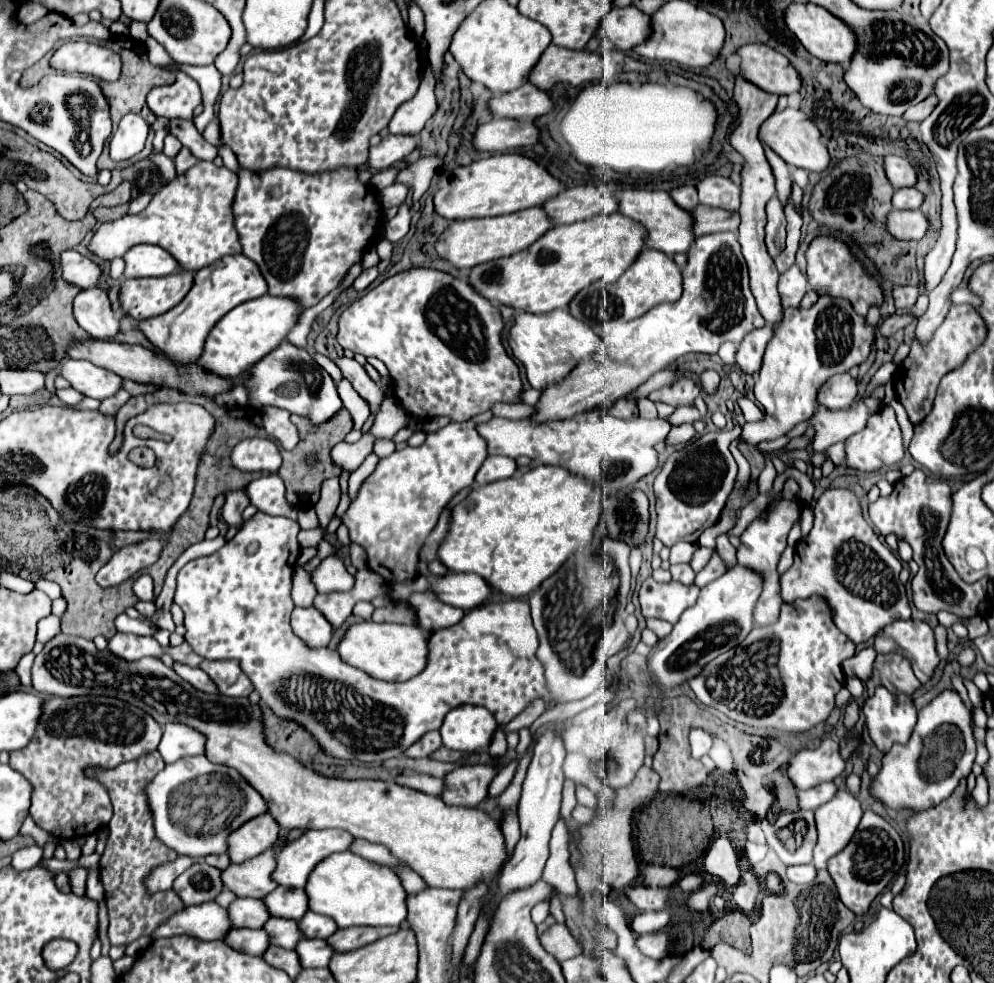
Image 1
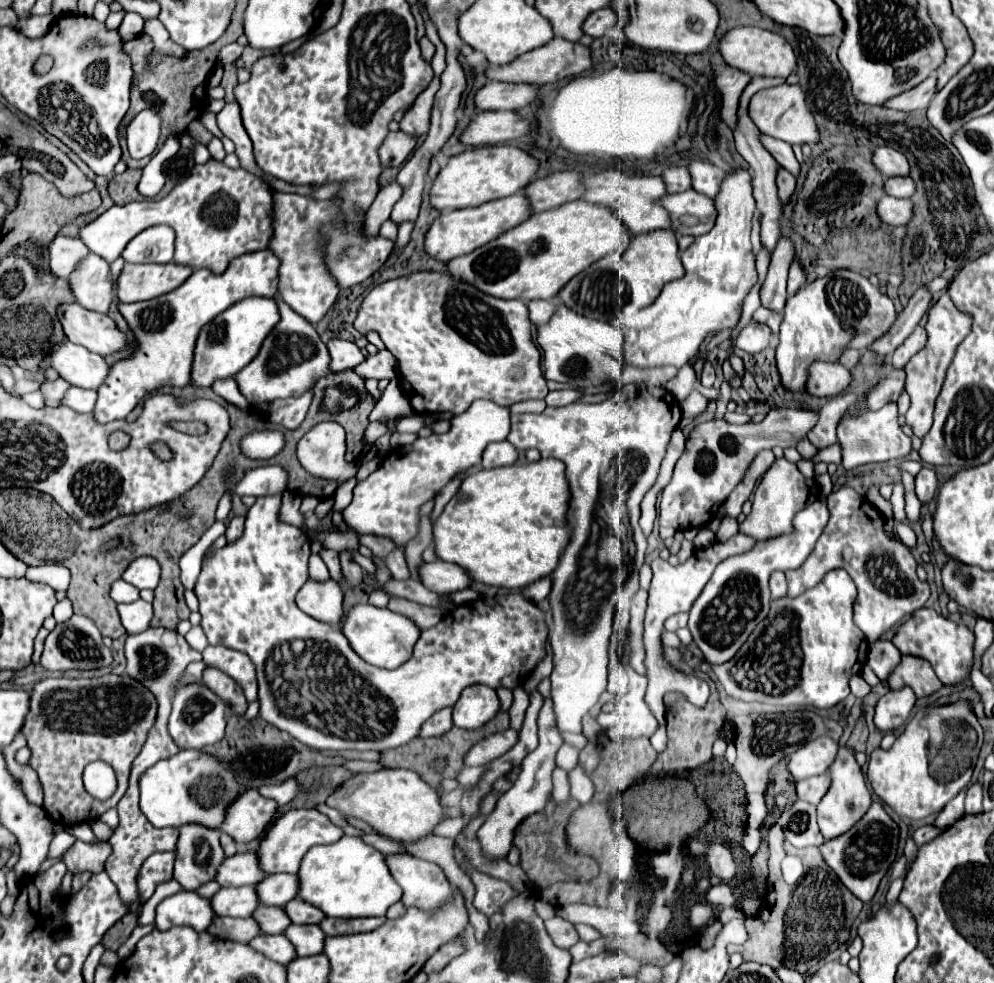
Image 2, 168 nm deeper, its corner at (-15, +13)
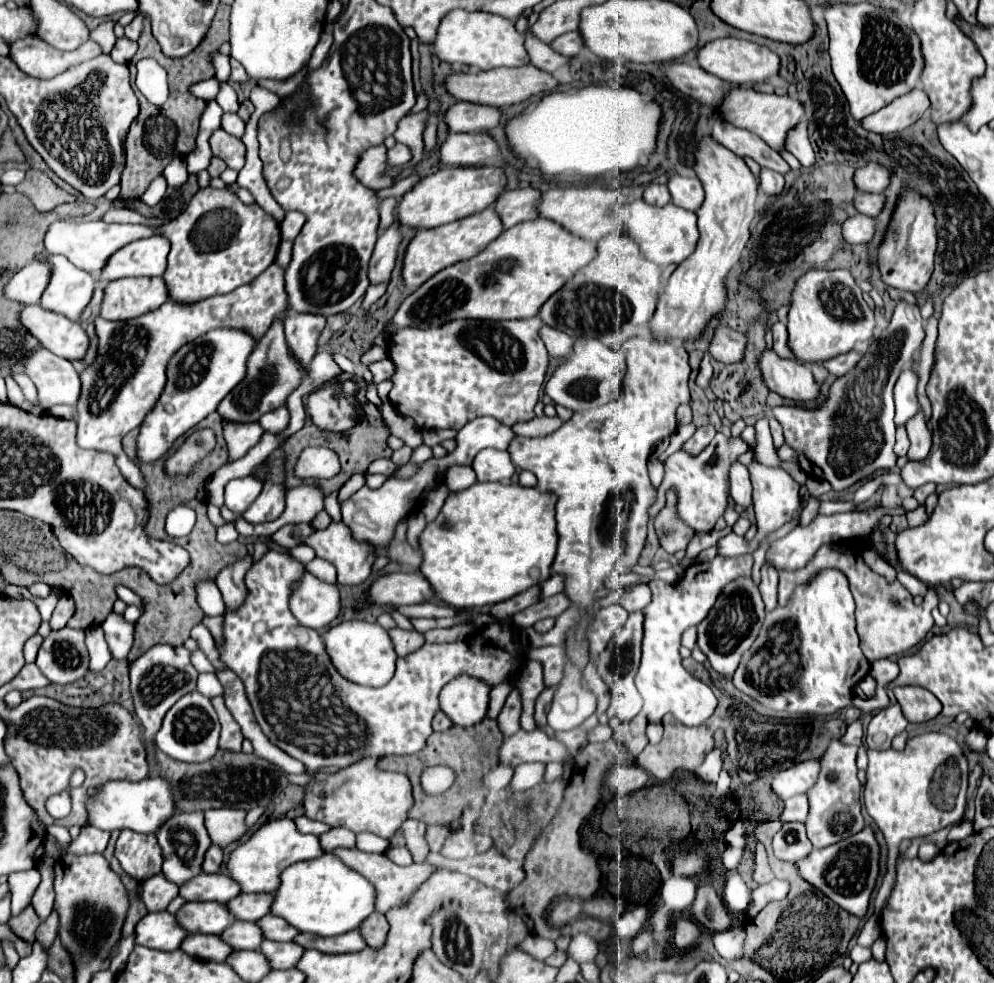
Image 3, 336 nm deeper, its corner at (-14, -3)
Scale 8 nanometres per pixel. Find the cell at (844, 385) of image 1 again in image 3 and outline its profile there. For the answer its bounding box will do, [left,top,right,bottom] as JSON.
[758,350,820,400]

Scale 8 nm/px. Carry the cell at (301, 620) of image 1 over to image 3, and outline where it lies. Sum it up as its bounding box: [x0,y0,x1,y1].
[290,570,340,630]

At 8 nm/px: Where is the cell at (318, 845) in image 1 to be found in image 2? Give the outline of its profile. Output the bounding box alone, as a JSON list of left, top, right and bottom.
[257,810,343,874]

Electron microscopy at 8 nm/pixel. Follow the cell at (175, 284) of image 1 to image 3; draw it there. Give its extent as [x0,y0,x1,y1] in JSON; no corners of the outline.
[100,278,166,320]

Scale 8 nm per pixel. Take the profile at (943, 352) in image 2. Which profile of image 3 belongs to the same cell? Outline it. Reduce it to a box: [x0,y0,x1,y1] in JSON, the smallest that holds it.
[906,412,932,462]

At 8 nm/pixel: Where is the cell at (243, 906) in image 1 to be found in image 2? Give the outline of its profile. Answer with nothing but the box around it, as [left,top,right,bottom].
[211,886,259,918]

